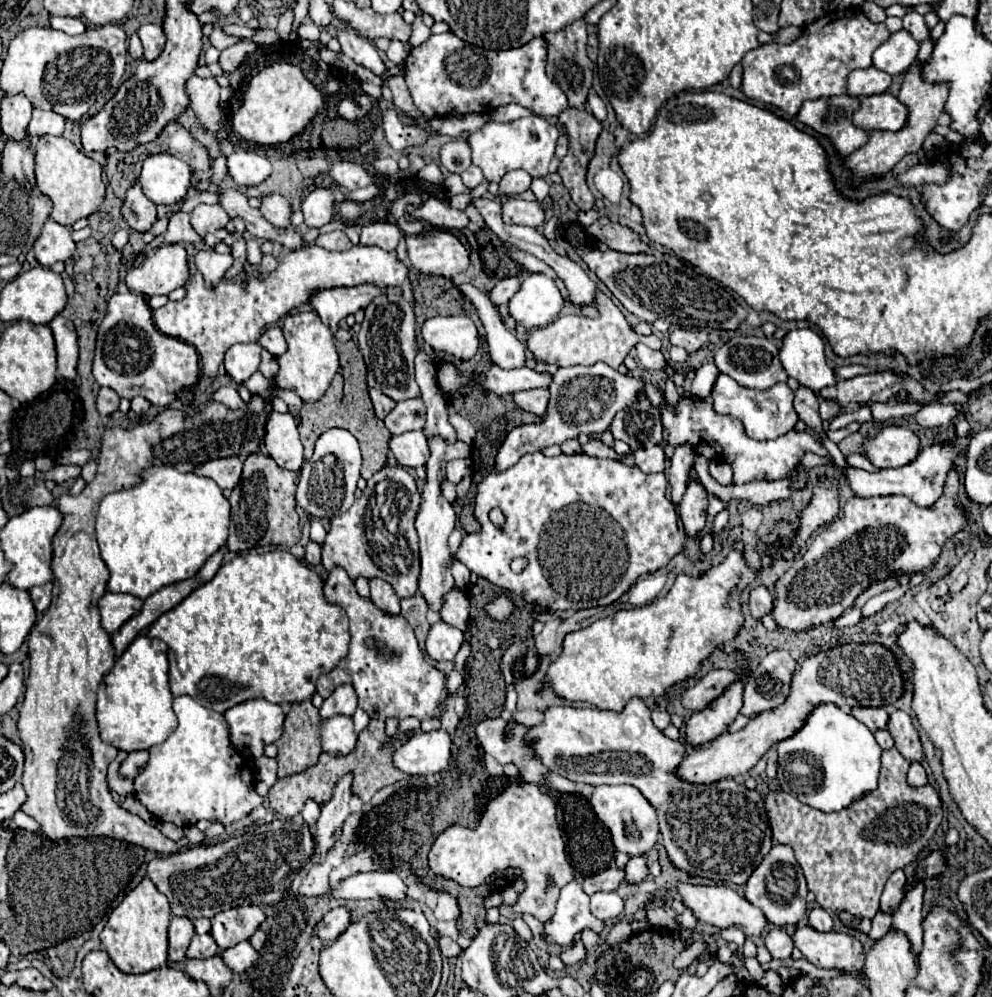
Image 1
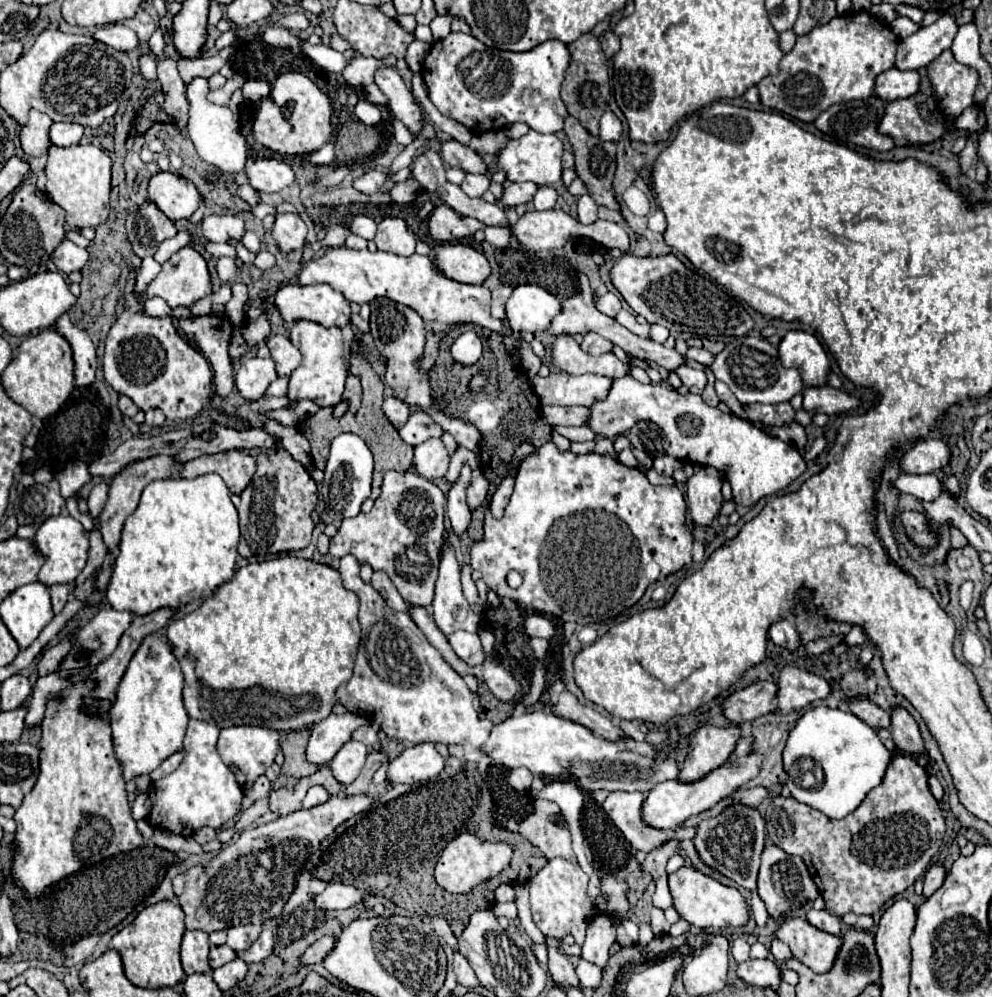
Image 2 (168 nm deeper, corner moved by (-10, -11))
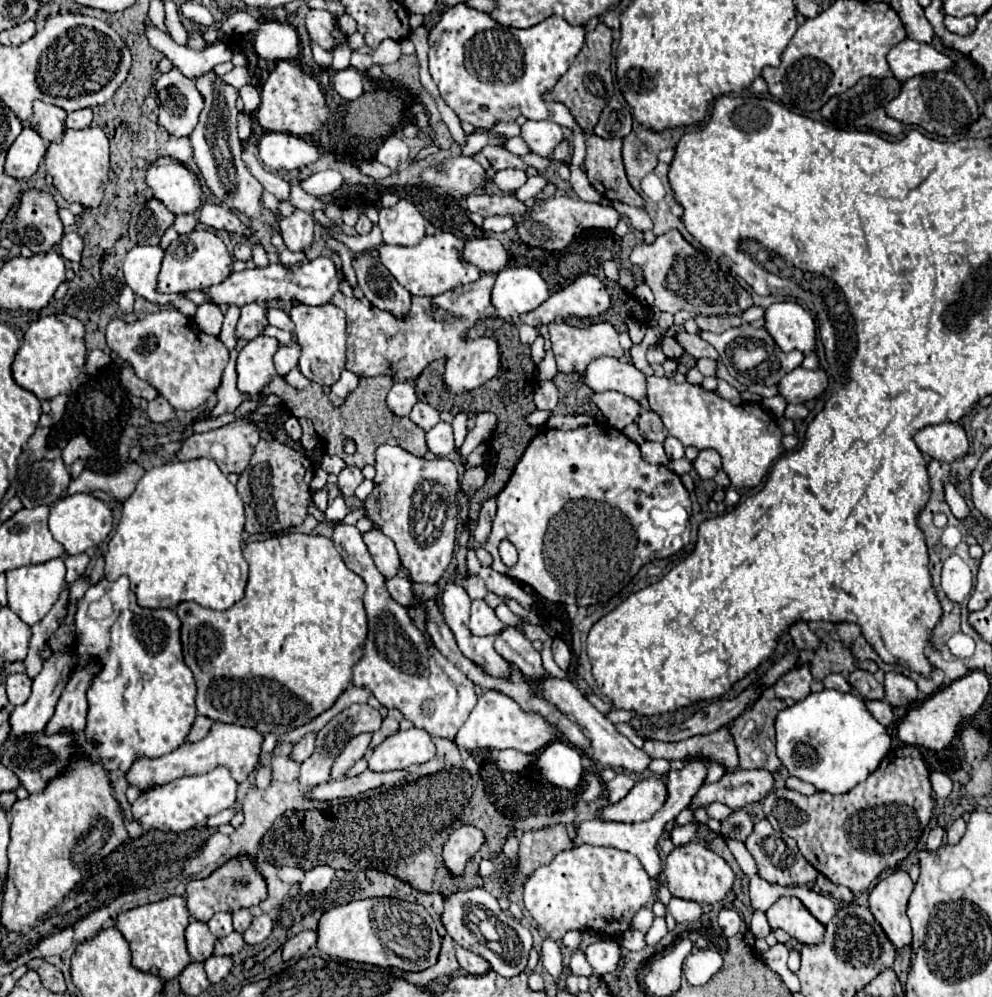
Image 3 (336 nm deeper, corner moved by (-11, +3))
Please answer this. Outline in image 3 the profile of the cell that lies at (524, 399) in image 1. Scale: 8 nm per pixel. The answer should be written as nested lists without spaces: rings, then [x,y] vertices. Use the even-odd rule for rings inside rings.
[[[600,392],[600,394],[594,394],[592,404],[596,408],[600,408],[606,414],[608,424],[618,428],[618,430],[622,430],[630,422],[636,422],[638,414],[642,410],[640,402],[628,398],[628,396],[620,394],[620,392]]]

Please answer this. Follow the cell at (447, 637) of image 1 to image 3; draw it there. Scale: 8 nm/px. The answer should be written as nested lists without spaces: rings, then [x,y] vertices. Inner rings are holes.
[[[472,600],[472,616],[470,616],[470,632],[476,636],[494,636],[504,628],[500,618],[484,600]]]

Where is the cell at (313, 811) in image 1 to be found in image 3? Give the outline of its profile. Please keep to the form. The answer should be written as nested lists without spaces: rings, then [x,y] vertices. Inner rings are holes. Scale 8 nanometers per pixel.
[[[350,704],[348,708],[344,708],[340,714],[336,714],[318,734],[316,734],[316,748],[314,754],[310,758],[306,758],[300,764],[300,778],[298,782],[306,788],[324,784],[330,780],[330,768],[336,760],[336,756],[344,750],[344,744],[348,744],[348,740],[352,740],[352,736],[358,736],[362,732],[376,732],[380,728],[382,716],[376,708],[372,708],[370,704]]]

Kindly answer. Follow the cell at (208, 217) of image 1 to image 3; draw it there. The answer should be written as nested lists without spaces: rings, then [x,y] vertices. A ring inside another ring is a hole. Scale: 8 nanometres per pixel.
[[[204,204],[200,208],[200,222],[216,230],[226,230],[234,236],[248,236],[248,226],[232,210],[220,204]]]

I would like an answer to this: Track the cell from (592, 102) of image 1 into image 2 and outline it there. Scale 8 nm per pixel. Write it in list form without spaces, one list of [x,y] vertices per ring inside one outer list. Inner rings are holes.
[[[605,110],[603,118],[601,118],[599,138],[601,140],[611,140],[611,142],[617,142],[621,138],[621,120],[611,110]]]

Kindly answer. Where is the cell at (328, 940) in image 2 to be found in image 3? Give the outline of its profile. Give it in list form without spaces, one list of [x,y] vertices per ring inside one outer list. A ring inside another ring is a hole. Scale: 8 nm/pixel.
[[[304,930],[300,934],[296,934],[294,938],[290,938],[284,948],[282,948],[282,960],[292,960],[292,958],[300,958],[304,956],[312,946],[316,944],[316,932],[314,930]]]

